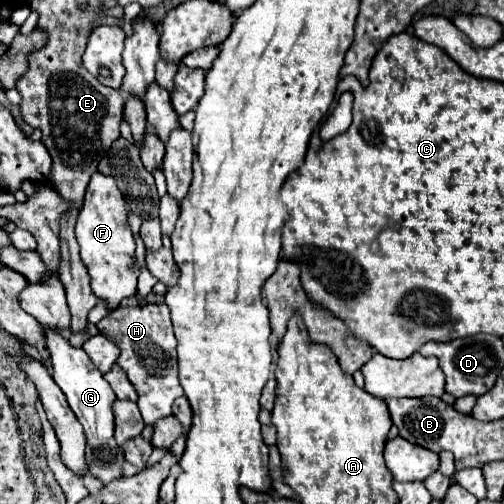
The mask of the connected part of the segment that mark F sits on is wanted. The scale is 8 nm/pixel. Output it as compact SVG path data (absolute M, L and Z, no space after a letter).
M96 171L88 183L86 199L76 223L76 239L80 243L80 257L88 267L92 279L92 291L96 297L104 299L110 309L116 309L122 299L136 293L136 263L134 263L134 237L128 225L128 209L122 191L116 187L112 175Z

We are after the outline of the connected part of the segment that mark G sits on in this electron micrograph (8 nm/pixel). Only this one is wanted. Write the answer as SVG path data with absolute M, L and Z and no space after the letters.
M46 329L46 347L52 357L54 367L54 381L64 391L70 409L78 417L78 421L84 427L86 435L86 463L90 469L90 475L100 479L104 485L108 485L114 479L122 479L122 463L124 463L124 451L118 447L114 439L114 411L112 403L116 403L116 395L112 393L112 387L106 383L100 371L92 367L92 361L88 359L88 353L84 349L72 347L60 333Z

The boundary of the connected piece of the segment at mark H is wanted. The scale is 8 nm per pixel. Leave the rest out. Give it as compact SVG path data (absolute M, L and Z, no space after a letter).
M148 303L144 307L118 307L114 313L104 317L98 325L100 333L120 347L120 359L116 361L132 381L138 393L138 407L146 425L154 427L162 417L172 415L172 403L184 395L178 381L178 359L176 359L176 337L172 331L172 319L166 303Z

